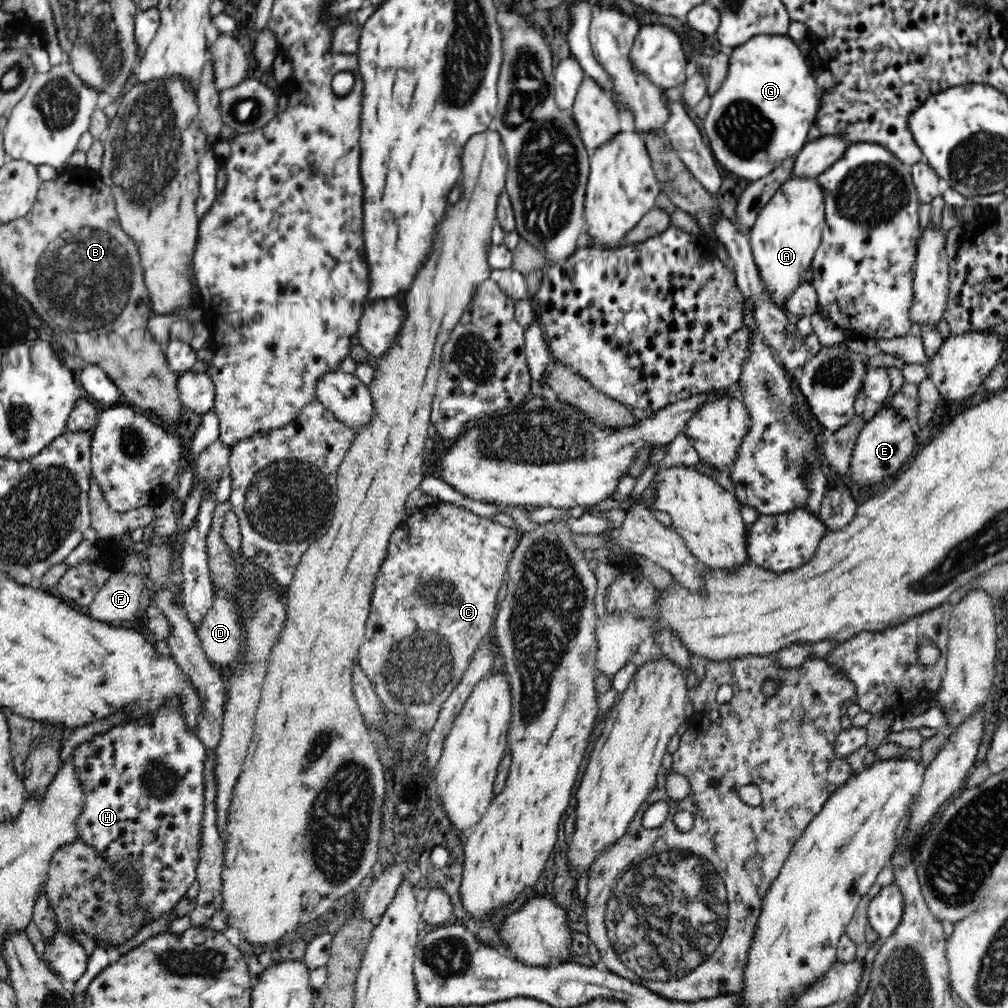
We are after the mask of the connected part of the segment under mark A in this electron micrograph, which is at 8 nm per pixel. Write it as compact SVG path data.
M790 176L773 197L762 207L758 213L754 226L748 230L749 242L753 251L754 261L758 265L758 270L772 299L776 301L776 305L783 308L783 300L792 295L796 285L799 286L803 280L803 272L809 269L812 258L816 254L818 246L821 242L821 234L825 225L825 208L824 193L822 186L818 183L817 177L801 178L800 176Z

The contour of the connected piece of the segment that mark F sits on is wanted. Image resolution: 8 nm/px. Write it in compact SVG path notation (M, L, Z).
M115 572L98 590L88 608L88 617L100 623L117 624L138 618L144 581L125 572Z

